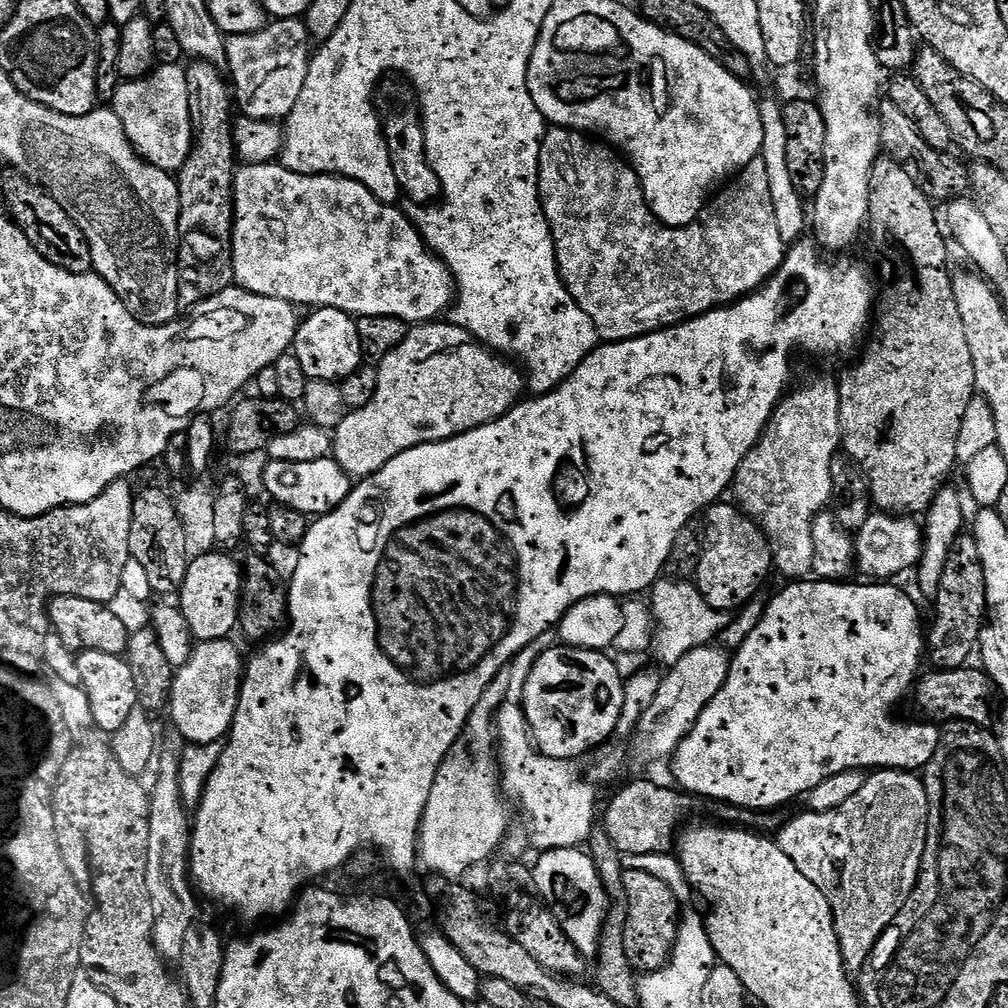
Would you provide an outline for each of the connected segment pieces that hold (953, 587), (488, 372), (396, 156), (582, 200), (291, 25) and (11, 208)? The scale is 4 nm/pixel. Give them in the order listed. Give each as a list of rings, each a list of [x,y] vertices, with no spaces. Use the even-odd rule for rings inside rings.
[[[961,533],[952,545],[934,604],[936,612],[926,632],[929,657],[932,656],[937,662],[935,665],[942,670],[965,667],[980,641],[988,608],[985,571],[979,557],[976,537],[971,533]]]
[[[451,322],[417,324],[397,348],[390,350],[390,354],[379,361],[378,390],[374,390],[374,398],[370,398],[366,406],[351,409],[344,421],[334,429],[331,455],[349,476],[372,476],[382,470],[386,462],[398,458],[398,454],[406,450],[439,440],[449,440],[478,426],[494,422],[507,414],[525,392],[525,373],[511,359],[493,354],[466,329]]]
[[[400,78],[381,79],[374,92],[374,103],[382,121],[386,150],[390,150],[390,166],[394,166],[394,178],[398,178],[401,193],[409,196],[416,206],[439,201],[442,196],[440,179],[428,160],[424,118],[412,85]]]
[[[552,126],[545,131],[544,140],[540,143],[540,204],[544,208],[544,217],[550,226],[556,251],[556,265],[562,282],[574,298],[574,302],[578,302],[578,306],[594,322],[597,337],[608,342],[633,340],[645,336],[647,332],[657,332],[660,328],[682,324],[686,320],[694,319],[695,316],[713,312],[716,308],[735,304],[744,296],[751,296],[753,292],[763,288],[764,283],[779,270],[780,264],[784,261],[786,245],[782,234],[778,234],[778,222],[774,218],[774,198],[770,198],[770,178],[766,175],[766,162],[759,158],[750,161],[747,166],[740,169],[728,186],[729,188],[717,200],[716,197],[709,199],[697,223],[688,224],[684,228],[671,228],[652,213],[644,197],[638,174],[621,153],[613,150],[607,143],[597,142],[585,133],[577,132],[575,128]]]
[[[276,18],[254,34],[227,37],[226,43],[228,45],[226,72],[230,77],[230,88],[234,93],[235,107],[252,120],[280,122],[287,118],[294,110],[294,102],[298,102],[298,94],[302,94],[302,86],[306,86],[306,74],[310,59],[310,48],[308,52],[310,37],[303,19]]]
[[[11,173],[2,182],[2,196],[7,206],[5,209],[38,250],[38,254],[68,273],[86,273],[93,269],[92,251],[81,228],[40,184],[33,183],[19,173]]]

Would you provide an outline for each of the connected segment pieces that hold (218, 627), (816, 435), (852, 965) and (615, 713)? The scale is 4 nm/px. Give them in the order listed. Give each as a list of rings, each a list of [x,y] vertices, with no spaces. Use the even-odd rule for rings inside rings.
[[[213,550],[193,559],[178,593],[178,607],[186,618],[193,641],[226,640],[238,628],[242,607],[242,568],[236,565],[235,555]]]
[[[820,376],[817,380],[808,380],[801,388],[793,387],[777,404],[776,409],[772,411],[772,416],[768,420],[767,426],[764,428],[764,433],[761,434],[759,442],[756,443],[750,450],[750,454],[746,454],[746,458],[742,458],[742,462],[736,471],[736,478],[732,481],[730,488],[736,497],[735,503],[740,511],[744,512],[753,520],[764,535],[768,537],[768,542],[772,546],[772,562],[775,571],[781,572],[782,575],[788,576],[789,581],[795,582],[801,578],[807,577],[812,572],[812,563],[814,562],[814,534],[812,527],[814,526],[815,518],[821,512],[829,507],[832,496],[834,497],[834,489],[832,486],[832,459],[841,451],[842,445],[840,442],[840,390],[835,379],[827,380],[826,377]]]
[[[879,769],[871,773],[865,779],[862,790],[858,790],[858,794],[854,794],[854,798],[849,798],[847,802],[842,802],[842,806],[838,806],[829,812],[813,812],[804,810],[801,816],[796,816],[778,835],[778,843],[780,849],[787,854],[790,862],[794,862],[794,866],[798,866],[798,870],[802,870],[802,874],[806,874],[806,878],[810,878],[810,882],[814,882],[814,886],[818,886],[824,891],[824,897],[828,899],[828,905],[832,911],[834,918],[834,926],[838,934],[838,942],[842,950],[842,958],[844,959],[844,967],[849,973],[856,974],[864,967],[864,963],[872,956],[872,951],[883,932],[892,925],[892,919],[898,914],[898,910],[906,902],[906,898],[916,888],[916,879],[920,876],[920,867],[922,866],[922,858],[926,850],[926,842],[928,841],[929,826],[929,798],[926,796],[926,790],[923,779],[908,770],[903,769]]]
[[[555,646],[546,650],[534,662],[529,677],[522,683],[522,707],[528,719],[531,737],[539,752],[552,759],[575,760],[583,758],[603,740],[611,741],[615,727],[618,726],[618,718],[622,714],[624,683],[615,669],[613,657],[604,652],[567,646]]]

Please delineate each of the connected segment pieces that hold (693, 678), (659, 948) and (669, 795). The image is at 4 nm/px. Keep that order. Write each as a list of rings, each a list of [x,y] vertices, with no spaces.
[[[705,646],[698,650],[690,650],[686,658],[682,658],[676,664],[671,665],[663,673],[663,680],[654,697],[650,708],[641,716],[634,733],[634,743],[640,747],[644,756],[652,760],[660,760],[671,757],[676,747],[684,741],[686,734],[698,722],[702,710],[722,690],[722,686],[728,677],[730,663],[729,653],[724,653],[717,646]]]
[[[637,868],[625,871],[624,895],[626,897],[626,958],[630,958],[637,973],[653,972],[667,964],[672,956],[678,927],[678,901],[675,894],[658,878]]]
[[[636,780],[613,794],[604,812],[602,828],[625,857],[659,856],[673,851],[678,833],[685,827],[684,819],[692,812],[694,800],[691,795],[672,788],[663,788],[652,780]]]

